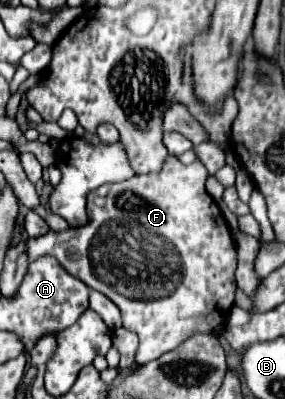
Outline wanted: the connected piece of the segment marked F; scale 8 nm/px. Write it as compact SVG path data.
M168 155L168 159L164 161L164 169L160 173L148 173L148 175L134 175L128 181L122 183L108 183L102 185L100 189L94 189L88 195L88 223L82 227L72 227L66 231L50 231L38 239L28 239L28 257L30 261L38 259L40 255L52 255L58 261L62 261L62 267L72 273L74 277L78 277L80 281L84 281L88 287L104 293L110 301L114 301L118 305L118 309L122 311L122 327L130 329L132 333L136 333L140 337L140 347L136 353L136 363L148 363L152 359L158 359L160 355L164 355L166 351L172 351L180 345L180 341L186 341L188 337L196 335L196 333L206 333L206 335L214 335L220 337L226 329L226 319L228 313L234 305L234 293L236 293L236 283L234 283L234 271L236 271L236 249L234 249L234 241L232 241L232 233L228 223L222 219L222 211L220 211L220 223L218 223L218 205L216 201L206 193L204 189L204 181L208 177L206 167L202 165L200 159L196 159L190 165L182 165L176 157Z

